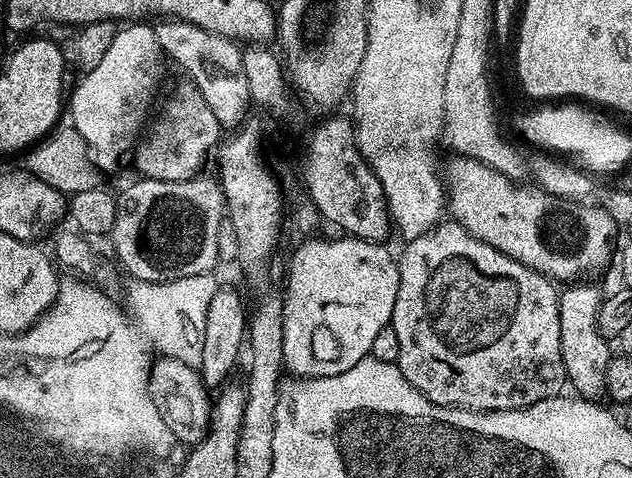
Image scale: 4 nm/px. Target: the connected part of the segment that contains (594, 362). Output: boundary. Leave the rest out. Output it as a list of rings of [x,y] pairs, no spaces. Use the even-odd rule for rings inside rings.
[[[572,283],[559,290],[558,319],[562,331],[562,367],[567,384],[573,385],[581,398],[596,399],[596,396],[604,393],[606,371],[614,359],[614,353],[610,341],[604,338],[598,329],[602,293],[594,286],[584,284],[588,283]]]

